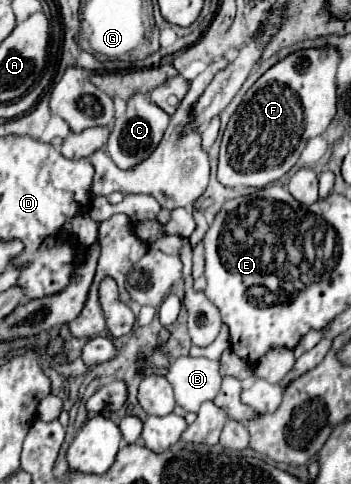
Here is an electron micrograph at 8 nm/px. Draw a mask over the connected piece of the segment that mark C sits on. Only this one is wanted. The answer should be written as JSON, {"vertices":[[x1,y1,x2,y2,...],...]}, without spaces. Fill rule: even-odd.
{"vertices":[[132,94,126,102,126,114,116,118,110,138,106,142,108,156,116,162,118,168,124,168,124,170,132,168,134,164,142,162,158,146,168,126,168,120,170,116,160,106,154,106,154,102,150,102,150,94]]}

